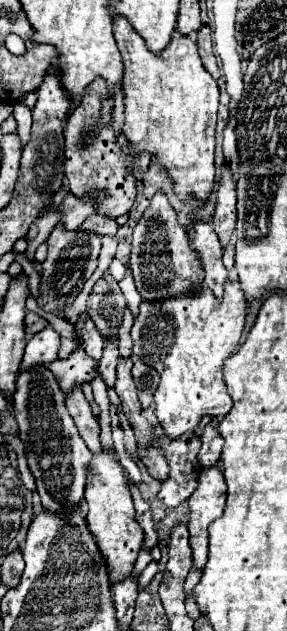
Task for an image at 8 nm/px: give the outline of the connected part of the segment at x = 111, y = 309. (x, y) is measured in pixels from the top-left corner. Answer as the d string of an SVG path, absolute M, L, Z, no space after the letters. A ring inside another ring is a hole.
M104 272L104 276L94 284L86 302L86 310L102 336L118 334L124 306L126 298L118 282L110 276L110 272Z

